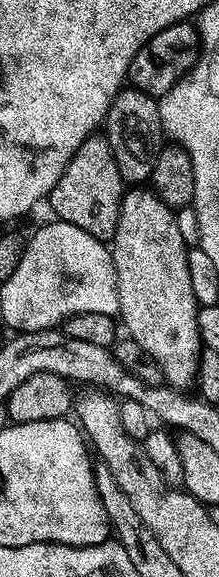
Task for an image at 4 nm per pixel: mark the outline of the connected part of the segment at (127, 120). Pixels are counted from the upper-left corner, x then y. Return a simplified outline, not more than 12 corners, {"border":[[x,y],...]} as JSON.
{"border":[[121,89],[102,129],[120,178],[147,182],[166,134],[157,98]]}

